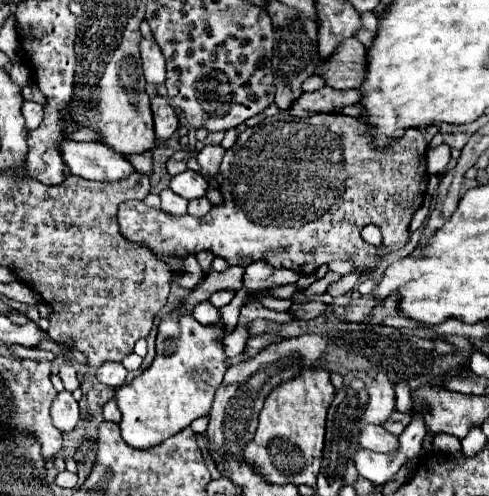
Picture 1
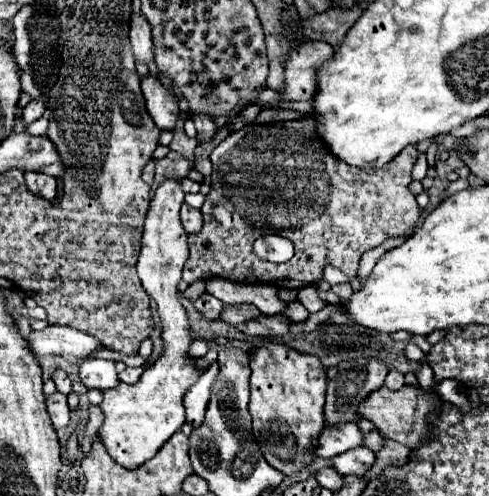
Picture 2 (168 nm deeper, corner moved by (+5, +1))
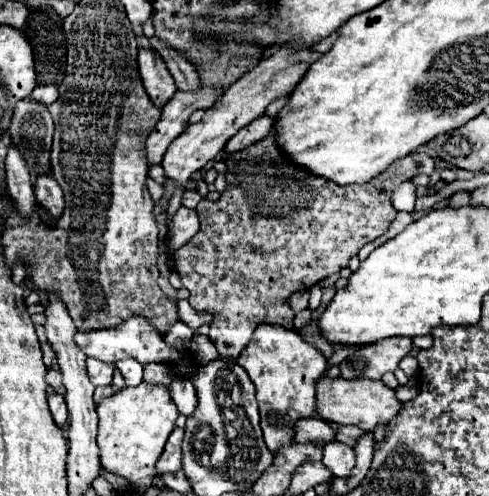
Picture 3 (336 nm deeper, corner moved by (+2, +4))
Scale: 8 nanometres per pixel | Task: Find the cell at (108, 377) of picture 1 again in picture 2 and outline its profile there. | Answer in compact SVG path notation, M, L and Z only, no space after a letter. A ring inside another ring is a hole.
M91 359L79 365L79 379L87 389L111 389L119 385L113 361Z

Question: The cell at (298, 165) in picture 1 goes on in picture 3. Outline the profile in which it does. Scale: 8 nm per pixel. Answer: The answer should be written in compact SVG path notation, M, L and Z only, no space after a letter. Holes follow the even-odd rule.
M268 134L260 142L254 142L246 150L228 154L226 164L226 190L216 202L202 200L196 210L202 222L202 230L181 248L176 250L174 270L182 278L182 286L190 290L188 302L198 312L216 314L210 324L210 340L216 350L226 358L236 358L242 348L250 342L252 332L260 324L278 324L292 328L294 312L286 300L294 292L304 292L324 280L330 274L338 274L348 266L350 258L358 254L362 246L382 236L396 218L396 208L392 204L392 192L414 174L432 174L434 158L428 154L412 152L402 160L388 166L378 178L368 184L338 186L326 178L318 178L308 170L296 166L286 158L276 142L276 134Z

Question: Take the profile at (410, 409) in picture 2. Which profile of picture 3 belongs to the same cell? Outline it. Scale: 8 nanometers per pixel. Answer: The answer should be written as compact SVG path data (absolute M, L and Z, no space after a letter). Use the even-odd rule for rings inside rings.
M320 378L318 382L318 416L334 424L354 424L366 432L372 432L378 424L388 424L398 412L402 402L396 398L396 390L390 390L382 380L344 380L344 378Z

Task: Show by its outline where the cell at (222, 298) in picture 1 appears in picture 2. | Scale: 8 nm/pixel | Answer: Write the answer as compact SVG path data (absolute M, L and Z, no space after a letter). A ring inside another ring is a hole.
M207 281L205 293L217 297L223 303L251 303L263 315L279 315L287 309L287 303L279 299L273 285L231 285L231 281Z

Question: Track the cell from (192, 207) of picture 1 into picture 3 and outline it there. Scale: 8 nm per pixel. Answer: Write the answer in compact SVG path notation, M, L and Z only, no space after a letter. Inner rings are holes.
M180 206L180 210L174 214L174 222L172 222L172 228L170 228L170 236L172 236L170 238L170 248L172 250L180 248L198 230L200 230L200 220L198 220L196 210L186 208L186 206Z

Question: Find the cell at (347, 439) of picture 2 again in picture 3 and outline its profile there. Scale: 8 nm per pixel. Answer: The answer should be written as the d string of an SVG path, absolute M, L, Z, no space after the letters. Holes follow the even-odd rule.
M318 416L316 418L304 418L296 426L294 440L304 442L304 444L324 446L324 444L336 440L336 426L332 422L318 418Z

